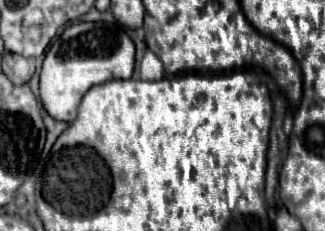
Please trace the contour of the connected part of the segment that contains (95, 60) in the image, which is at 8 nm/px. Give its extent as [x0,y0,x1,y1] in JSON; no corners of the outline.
[40,23,134,123]

